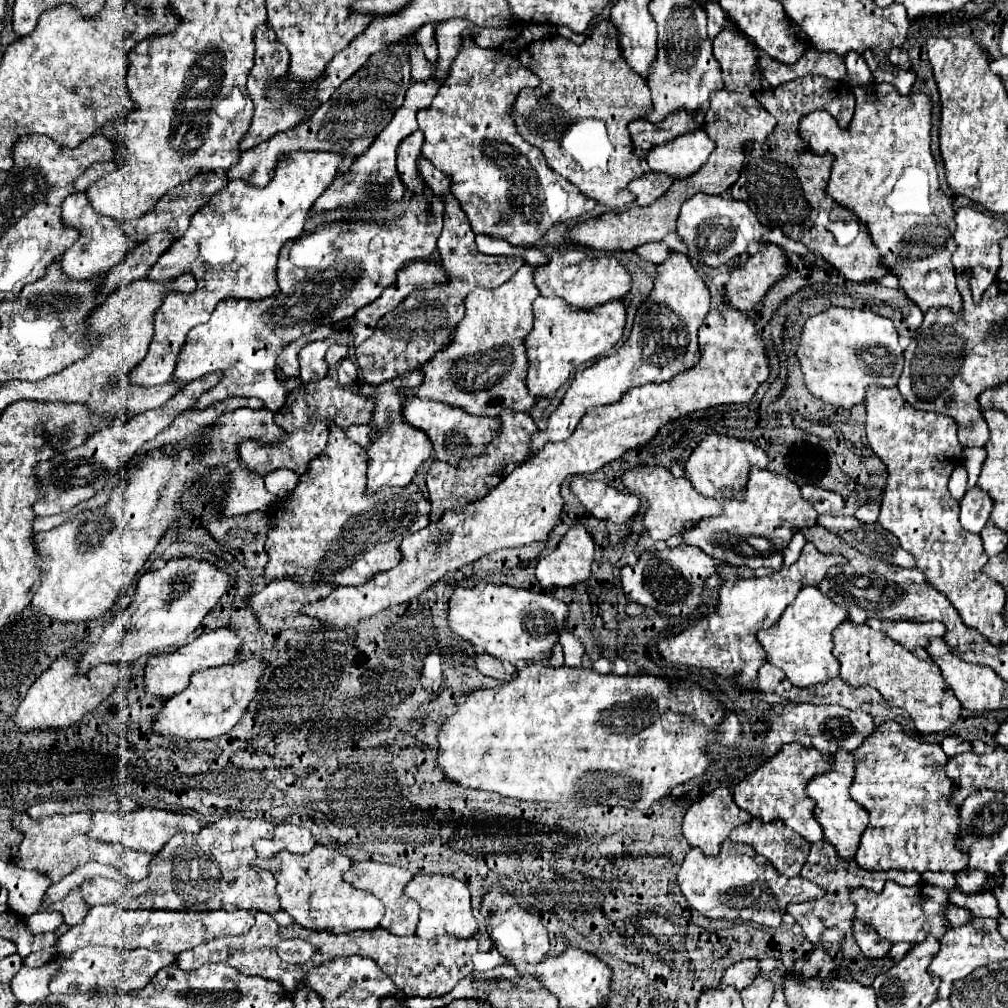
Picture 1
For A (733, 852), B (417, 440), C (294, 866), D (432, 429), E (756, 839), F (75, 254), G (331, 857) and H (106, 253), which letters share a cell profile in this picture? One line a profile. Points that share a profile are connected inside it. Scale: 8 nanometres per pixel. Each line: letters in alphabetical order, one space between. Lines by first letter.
A
B
C G
D
E
F H

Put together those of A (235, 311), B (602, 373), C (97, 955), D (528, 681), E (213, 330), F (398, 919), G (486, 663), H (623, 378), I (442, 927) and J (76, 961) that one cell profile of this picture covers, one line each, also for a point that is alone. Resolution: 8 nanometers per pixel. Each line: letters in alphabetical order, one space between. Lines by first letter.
A E
B H
C J
D
F
G
I

